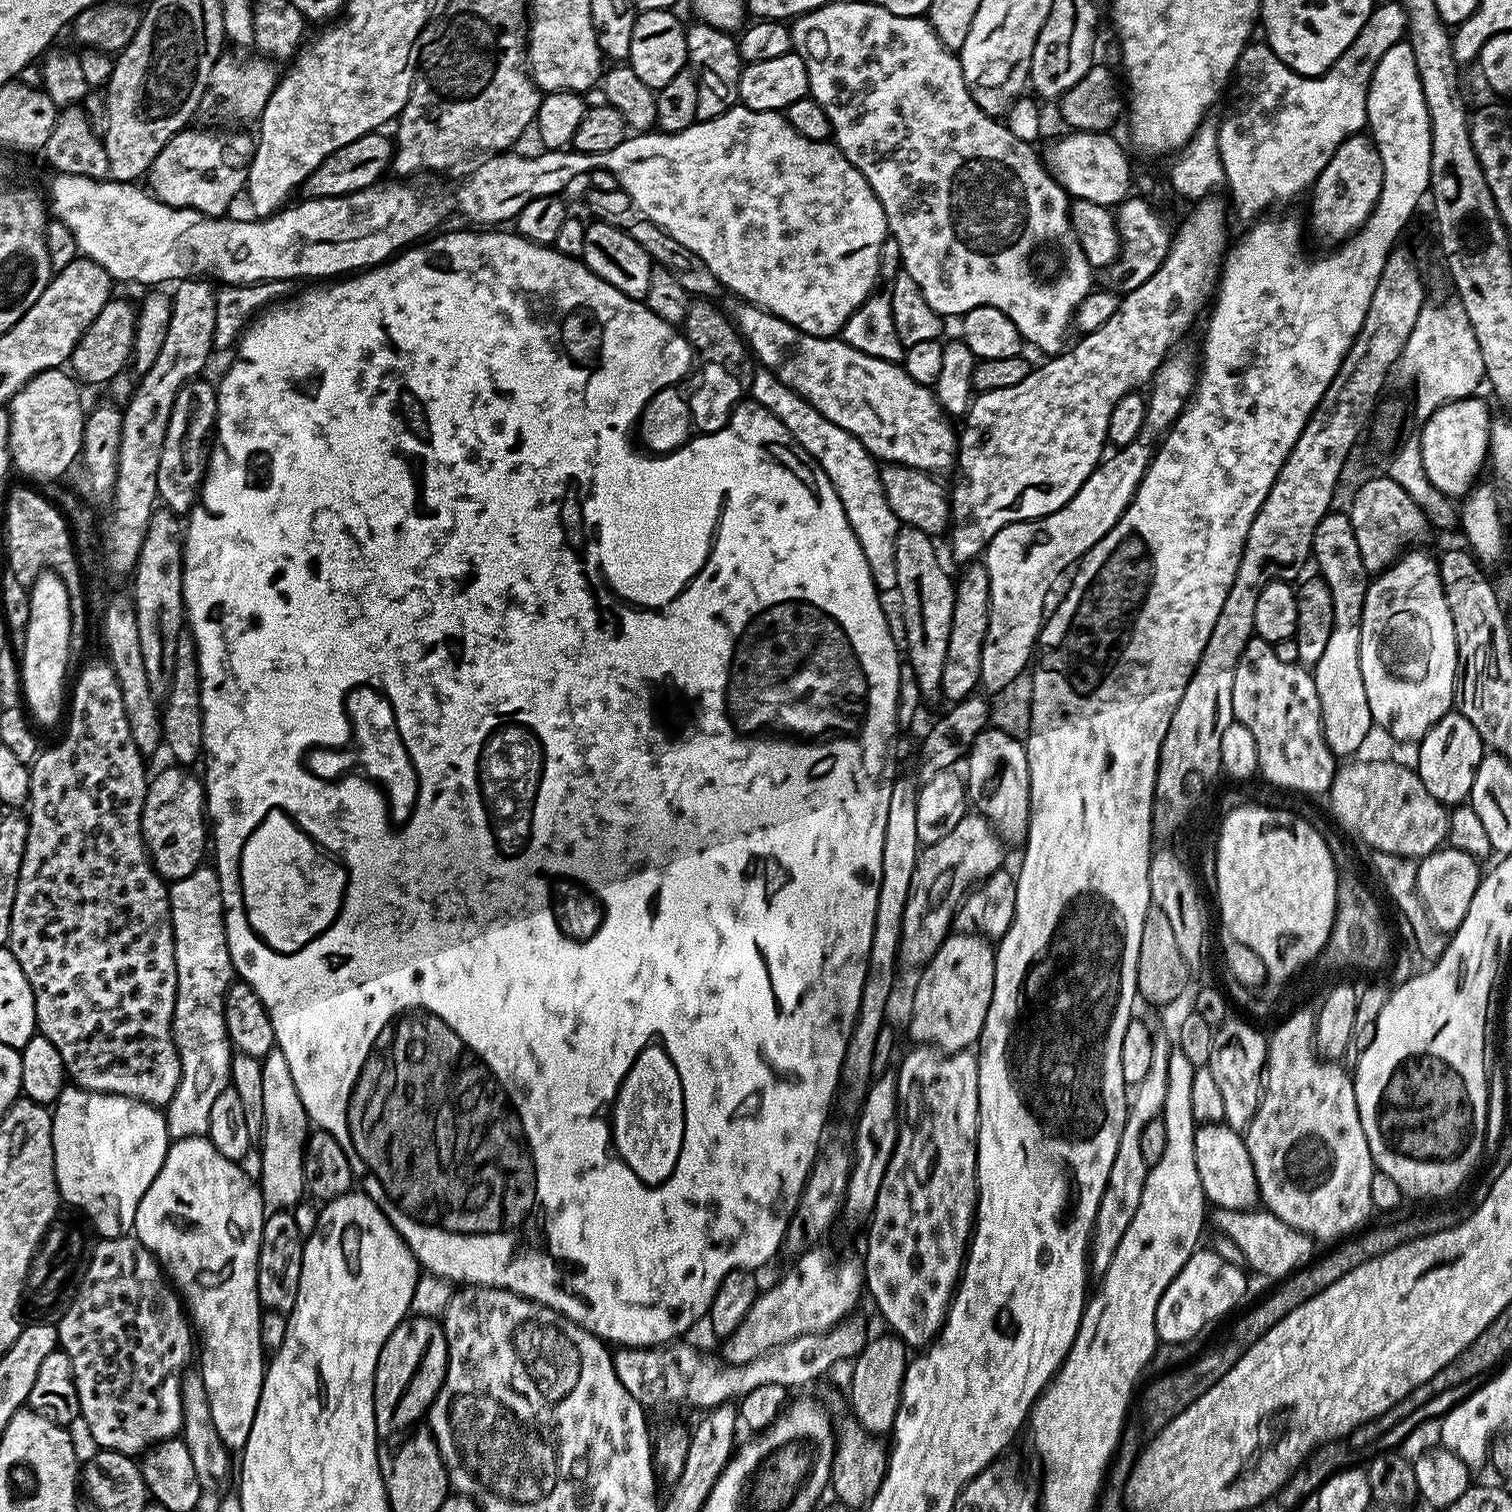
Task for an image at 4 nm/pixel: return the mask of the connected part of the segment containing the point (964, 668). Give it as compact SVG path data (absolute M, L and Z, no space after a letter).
M982 562L967 565L964 577L955 581L956 601L950 627L949 646L946 651L945 670L942 672L941 690L948 702L964 700L973 695L980 684L982 646L988 633L988 607L990 606L990 578Z

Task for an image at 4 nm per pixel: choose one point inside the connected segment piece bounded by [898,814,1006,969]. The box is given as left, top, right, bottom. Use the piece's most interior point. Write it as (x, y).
(946, 871)

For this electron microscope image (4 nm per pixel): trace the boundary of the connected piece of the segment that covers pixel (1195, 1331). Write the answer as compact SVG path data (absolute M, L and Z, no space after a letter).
M1198 1250L1178 1270L1174 1282L1166 1286L1166 1294L1158 1302L1156 1311L1156 1335L1166 1343L1186 1343L1200 1336L1199 1332L1207 1324L1220 1320L1240 1299L1248 1288L1248 1280L1244 1277L1244 1268L1230 1266L1226 1258L1222 1258L1211 1250Z

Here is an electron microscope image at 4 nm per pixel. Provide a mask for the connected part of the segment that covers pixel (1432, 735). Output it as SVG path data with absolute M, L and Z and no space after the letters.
M1458 710L1447 712L1430 731L1418 742L1420 748L1416 752L1414 769L1422 778L1422 786L1438 803L1445 806L1459 806L1468 799L1474 786L1474 774L1478 774L1478 762L1482 762L1486 751L1484 740L1470 726L1470 718L1466 718Z

